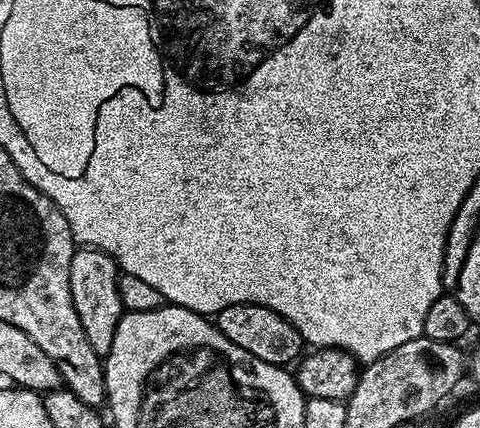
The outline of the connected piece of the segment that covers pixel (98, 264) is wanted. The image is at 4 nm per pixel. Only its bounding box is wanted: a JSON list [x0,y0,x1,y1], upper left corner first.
[69,246,123,357]

